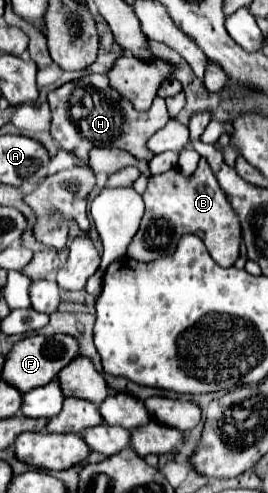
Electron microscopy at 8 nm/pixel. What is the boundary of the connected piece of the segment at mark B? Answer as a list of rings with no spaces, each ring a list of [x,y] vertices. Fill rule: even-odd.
[[[200,158],[198,168],[192,176],[184,176],[178,168],[172,168],[160,176],[152,176],[142,196],[146,212],[136,236],[128,244],[128,258],[134,258],[138,262],[158,260],[160,256],[172,254],[184,234],[194,234],[202,238],[210,256],[222,268],[230,268],[238,260],[238,250],[242,242],[240,224],[230,202],[226,200],[226,194],[218,188],[218,182],[204,158]]]

